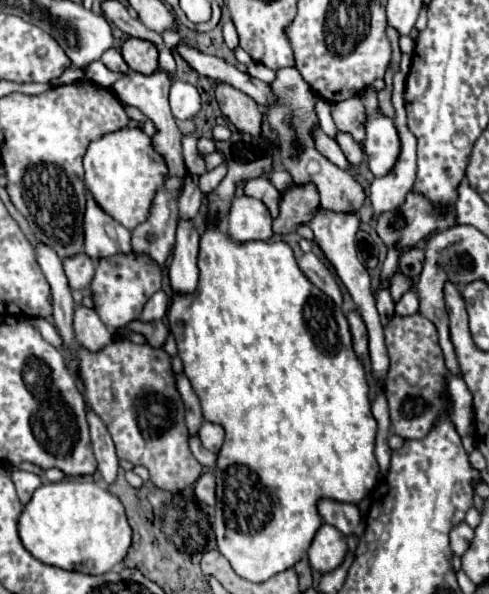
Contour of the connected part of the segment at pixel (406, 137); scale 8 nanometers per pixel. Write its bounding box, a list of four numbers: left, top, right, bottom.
[370,75,416,215]

